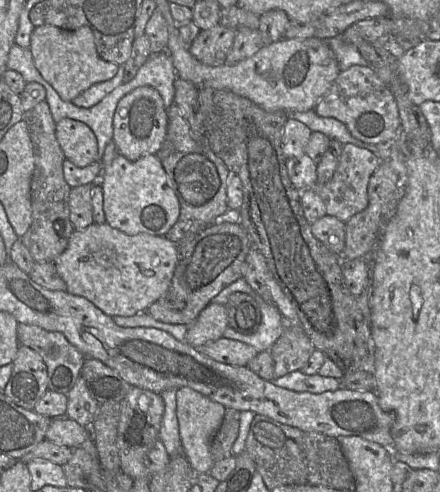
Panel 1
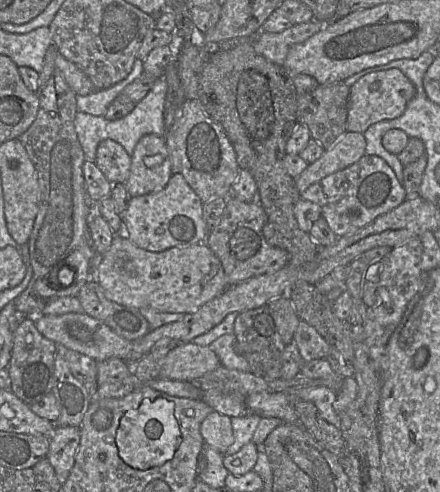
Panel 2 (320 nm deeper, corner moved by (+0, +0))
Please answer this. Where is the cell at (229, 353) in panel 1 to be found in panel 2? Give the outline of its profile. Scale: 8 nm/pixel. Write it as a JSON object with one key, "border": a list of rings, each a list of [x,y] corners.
{"border":[[[188,342],[167,354],[156,379],[191,382],[219,366],[219,358],[208,346]]]}

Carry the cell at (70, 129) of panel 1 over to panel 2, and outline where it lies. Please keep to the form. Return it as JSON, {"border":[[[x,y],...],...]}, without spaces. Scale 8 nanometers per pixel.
{"border":[[[114,140],[99,143],[94,163],[112,184],[125,183],[129,177],[131,156]]]}

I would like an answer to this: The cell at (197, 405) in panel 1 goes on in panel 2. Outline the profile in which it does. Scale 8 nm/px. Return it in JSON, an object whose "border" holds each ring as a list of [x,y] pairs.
{"border":[[[213,411],[201,423],[200,432],[205,445],[225,455],[234,442],[231,417]]]}

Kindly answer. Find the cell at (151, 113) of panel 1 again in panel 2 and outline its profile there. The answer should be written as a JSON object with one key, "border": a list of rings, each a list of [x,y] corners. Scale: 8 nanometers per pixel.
{"border":[[[147,134],[136,144],[131,155],[125,187],[133,196],[162,190],[172,175],[171,157],[164,137]]]}

